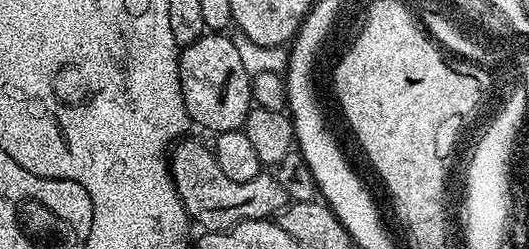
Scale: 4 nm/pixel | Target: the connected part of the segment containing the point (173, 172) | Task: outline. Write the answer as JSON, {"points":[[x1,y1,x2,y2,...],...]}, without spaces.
{"points":[[187,137,179,141,168,155,170,175,191,223,198,222,206,232,227,230,248,220,274,220,290,205,288,192,280,184,277,173,263,172,252,180,228,180,209,145]]}

